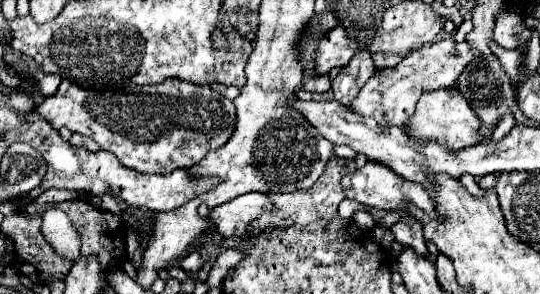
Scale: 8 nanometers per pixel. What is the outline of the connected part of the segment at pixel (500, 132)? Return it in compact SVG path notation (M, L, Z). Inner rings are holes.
M505 117L503 121L499 121L497 127L495 127L495 131L493 131L491 141L493 141L493 143L501 143L501 141L509 135L509 131L511 131L513 125L515 125L515 119L511 119L511 117Z

